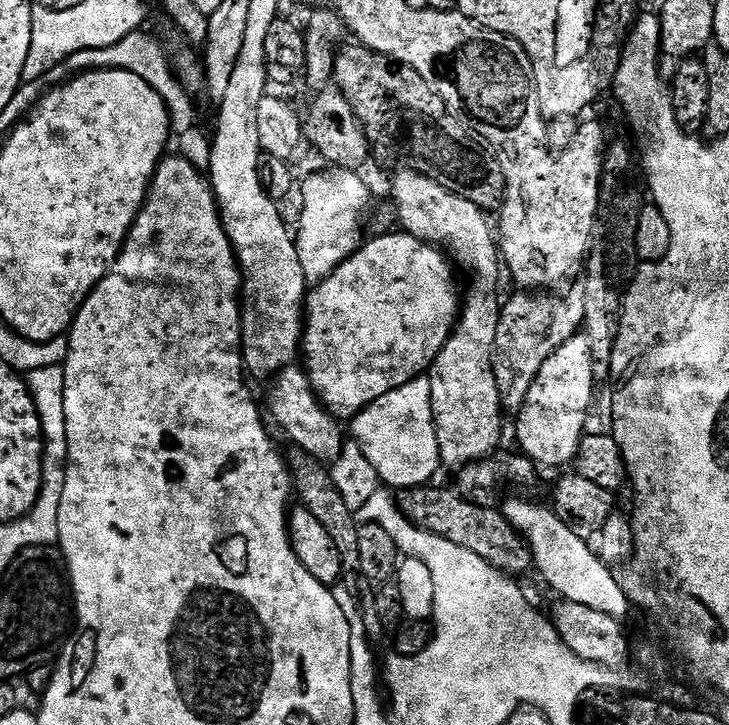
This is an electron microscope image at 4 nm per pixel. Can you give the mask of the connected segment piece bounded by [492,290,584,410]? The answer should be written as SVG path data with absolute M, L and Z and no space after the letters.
M520 290L516 293L517 296L509 300L507 297L503 301L492 346L492 370L496 375L496 384L505 393L512 392L512 396L505 395L502 400L503 407L511 410L519 409L524 403L532 379L546 358L558 346L562 346L562 342L573 339L584 322L582 308L560 296L541 294L536 290Z

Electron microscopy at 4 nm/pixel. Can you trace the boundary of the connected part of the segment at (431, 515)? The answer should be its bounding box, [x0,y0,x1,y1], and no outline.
[399,487,533,574]

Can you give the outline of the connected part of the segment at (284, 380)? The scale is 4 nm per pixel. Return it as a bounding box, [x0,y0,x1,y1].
[268,366,346,462]

